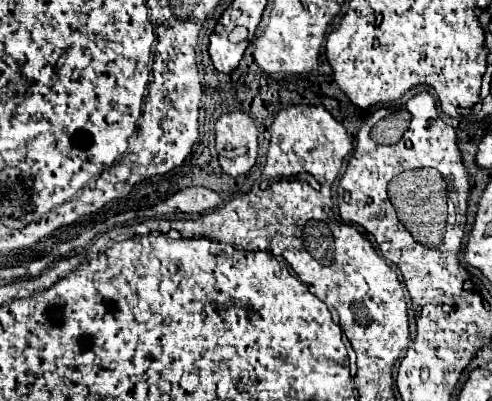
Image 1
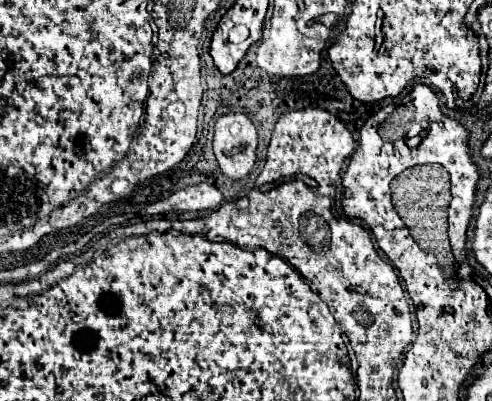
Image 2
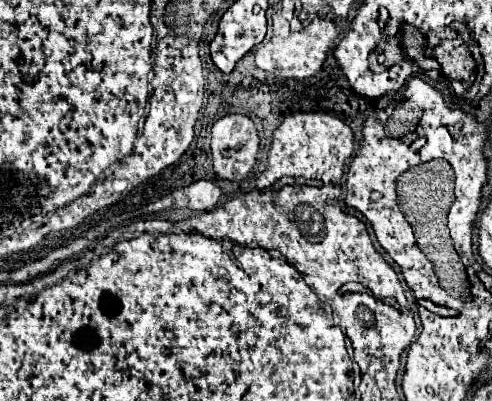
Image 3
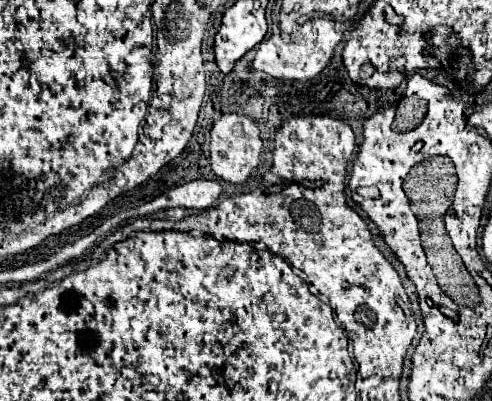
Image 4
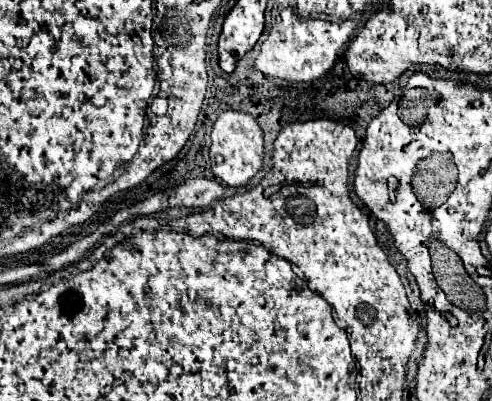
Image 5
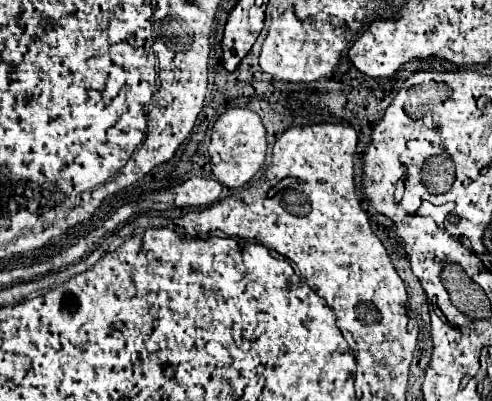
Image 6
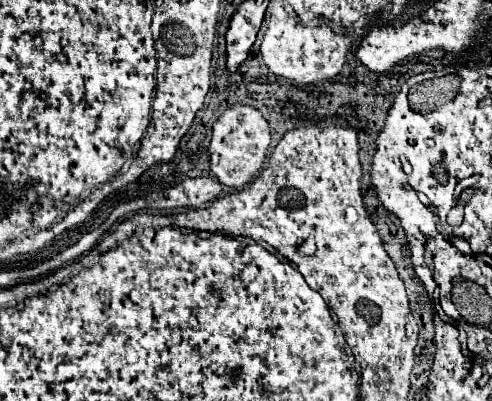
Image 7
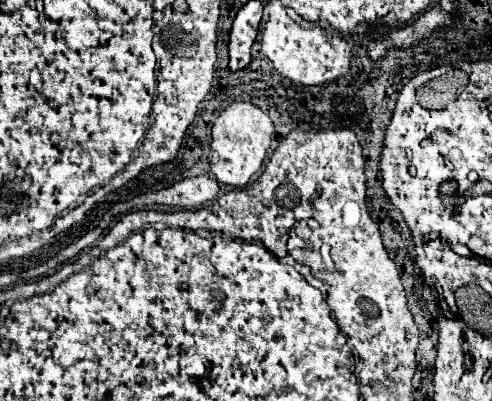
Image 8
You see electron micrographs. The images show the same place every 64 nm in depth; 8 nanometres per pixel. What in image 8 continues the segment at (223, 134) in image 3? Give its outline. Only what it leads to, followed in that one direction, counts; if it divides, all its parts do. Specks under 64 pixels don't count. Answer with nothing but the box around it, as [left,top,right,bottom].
[210,102,274,188]

